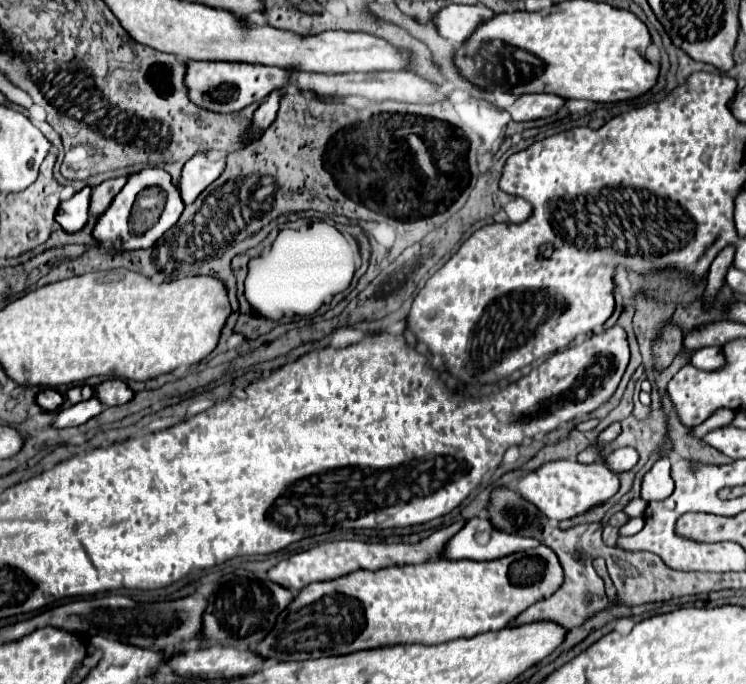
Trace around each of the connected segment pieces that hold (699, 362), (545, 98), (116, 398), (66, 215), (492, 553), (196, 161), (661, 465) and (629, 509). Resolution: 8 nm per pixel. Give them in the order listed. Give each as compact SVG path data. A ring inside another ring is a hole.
M703 347L693 353L691 363L699 369L719 369L725 363L725 359L721 347Z
M531 93L521 95L507 111L511 113L513 121L533 121L555 115L565 105L565 99L559 95L547 95L547 93Z
M109 379L109 381L103 381L103 383L99 383L95 387L95 397L103 405L113 407L113 405L127 403L133 397L133 391L127 387L125 381L121 381L121 379Z
M85 187L79 193L75 193L69 201L63 201L59 205L55 221L67 233L75 233L85 227L87 215L89 215L89 195L91 195L91 187Z
M473 517L451 539L451 543L447 543L447 551L443 557L487 561L509 555L511 551L527 551L537 545L537 539L499 531L485 517Z
M199 153L193 159L189 159L183 167L181 181L177 185L183 203L191 205L197 199L197 195L221 175L223 167L225 167L225 159L209 161L205 153Z
M661 455L655 465L643 475L641 481L641 497L645 501L663 501L673 491L673 479L669 475L669 455Z
M635 497L635 499L631 499L631 501L623 507L623 513L625 513L627 517L641 517L643 511L645 511L645 507L647 507L647 503L645 503L641 497Z

